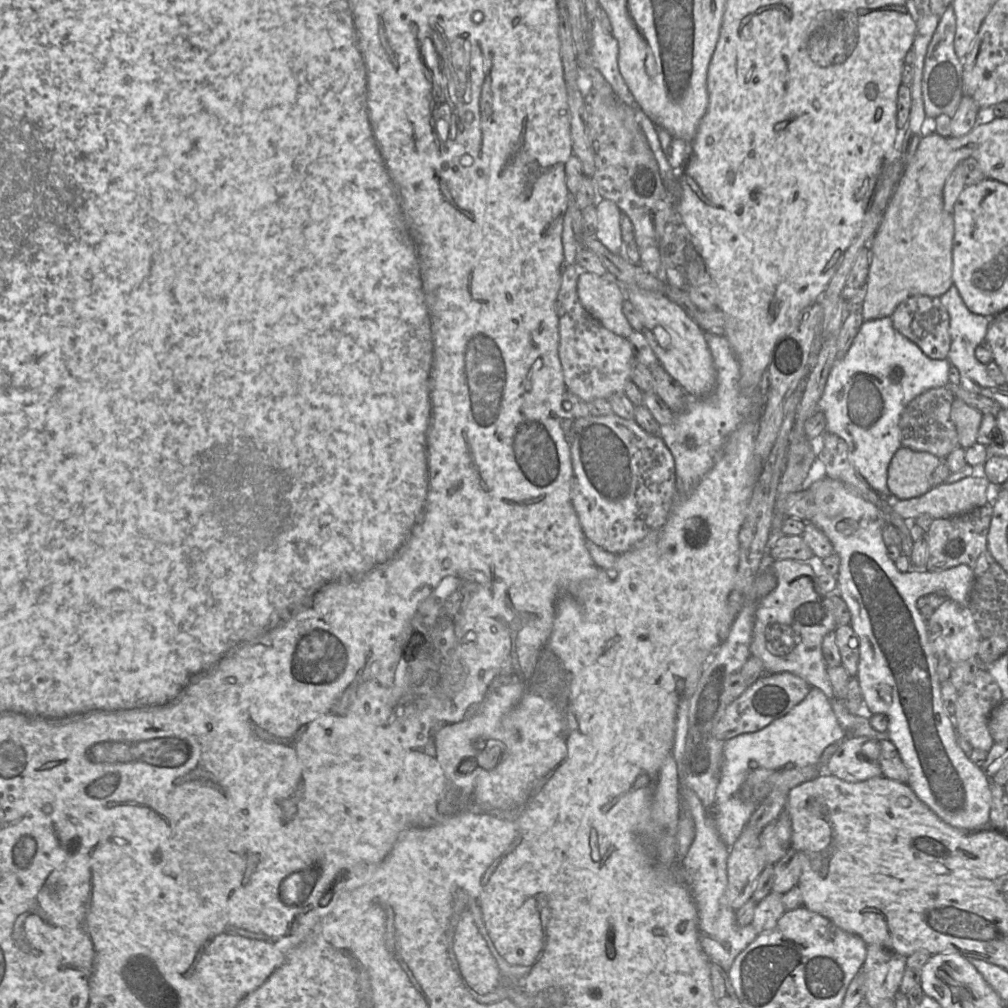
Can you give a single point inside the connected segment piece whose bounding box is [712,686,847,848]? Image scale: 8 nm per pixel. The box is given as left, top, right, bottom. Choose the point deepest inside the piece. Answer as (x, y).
(800, 737)

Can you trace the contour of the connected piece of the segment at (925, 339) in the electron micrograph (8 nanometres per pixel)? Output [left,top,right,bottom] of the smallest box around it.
[891,295,951,360]

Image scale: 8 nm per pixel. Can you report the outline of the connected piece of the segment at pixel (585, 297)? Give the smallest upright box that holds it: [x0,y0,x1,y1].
[577,271,633,339]

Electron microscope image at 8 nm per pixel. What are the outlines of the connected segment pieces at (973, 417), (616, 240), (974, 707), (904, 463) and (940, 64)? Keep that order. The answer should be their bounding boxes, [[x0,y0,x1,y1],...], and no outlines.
[[951,399,983,449],[596,199,624,255],[953,667,1003,752],[888,447,940,500],[922,5,963,119]]

